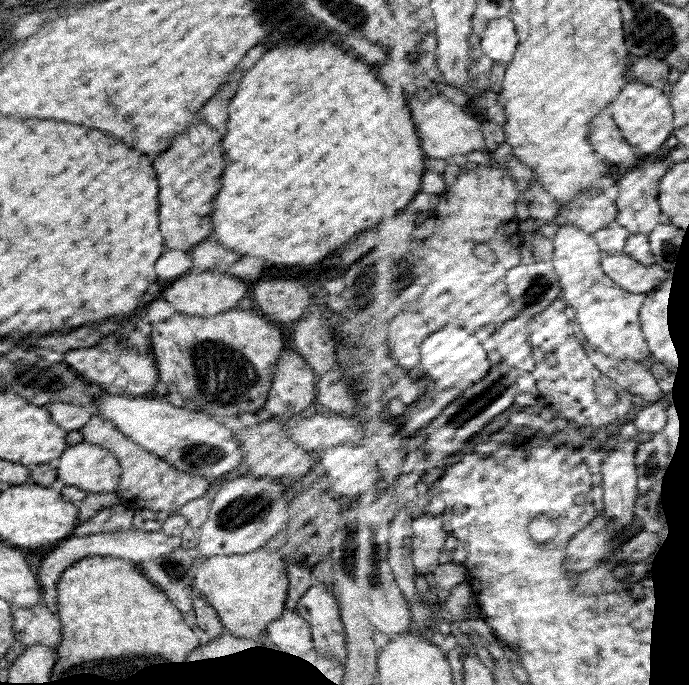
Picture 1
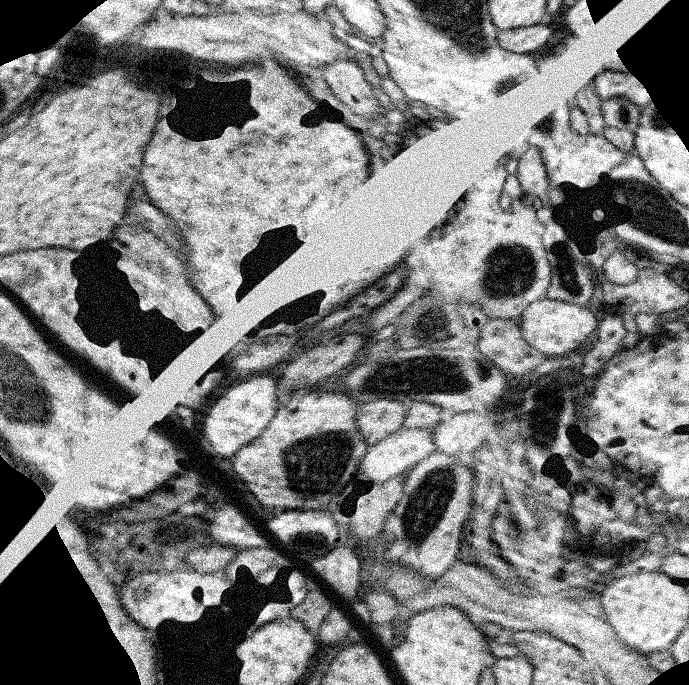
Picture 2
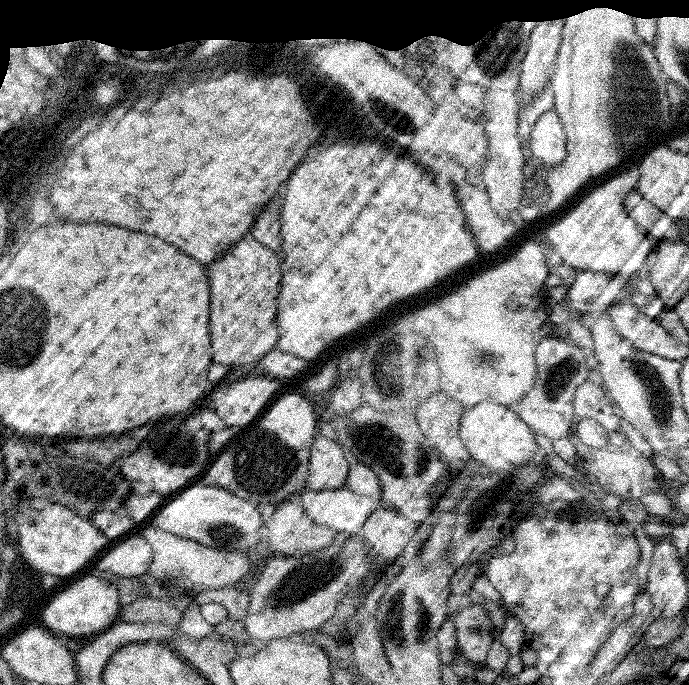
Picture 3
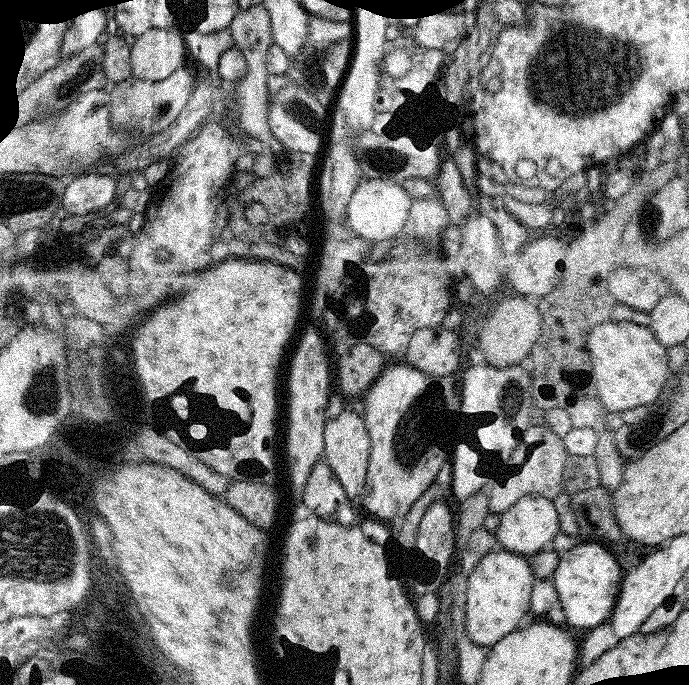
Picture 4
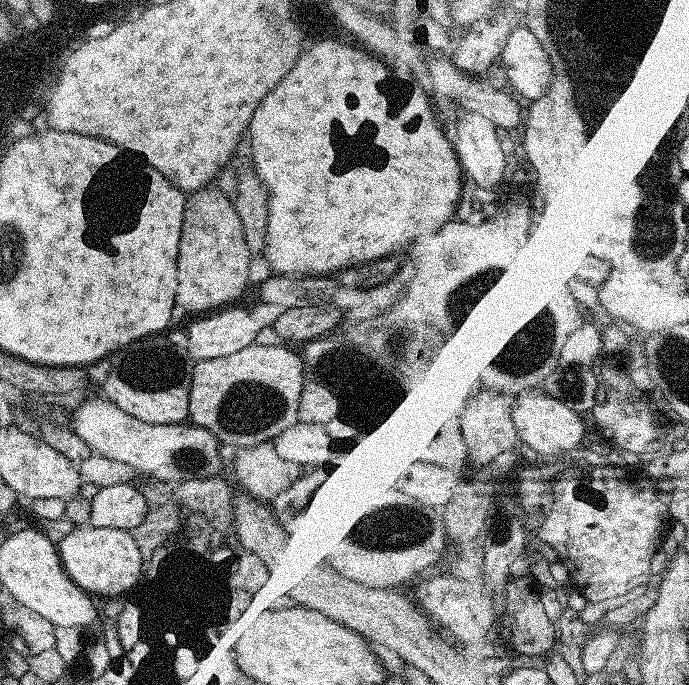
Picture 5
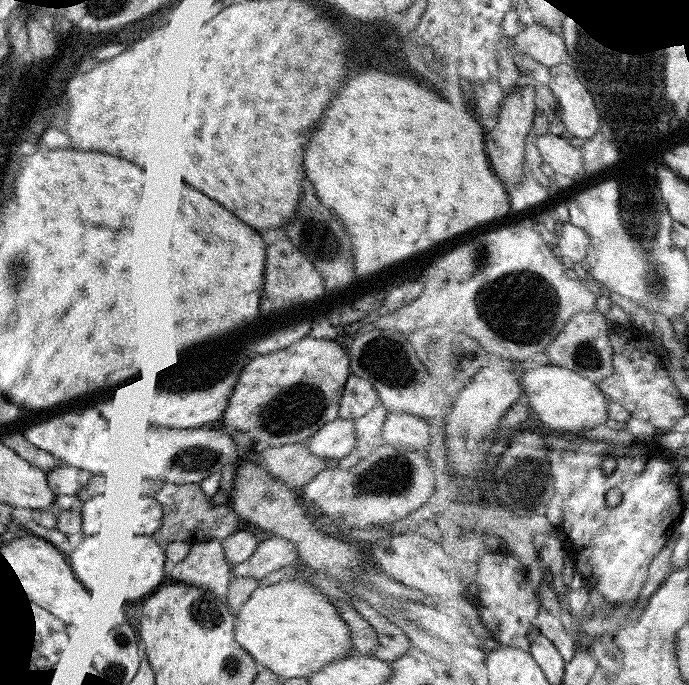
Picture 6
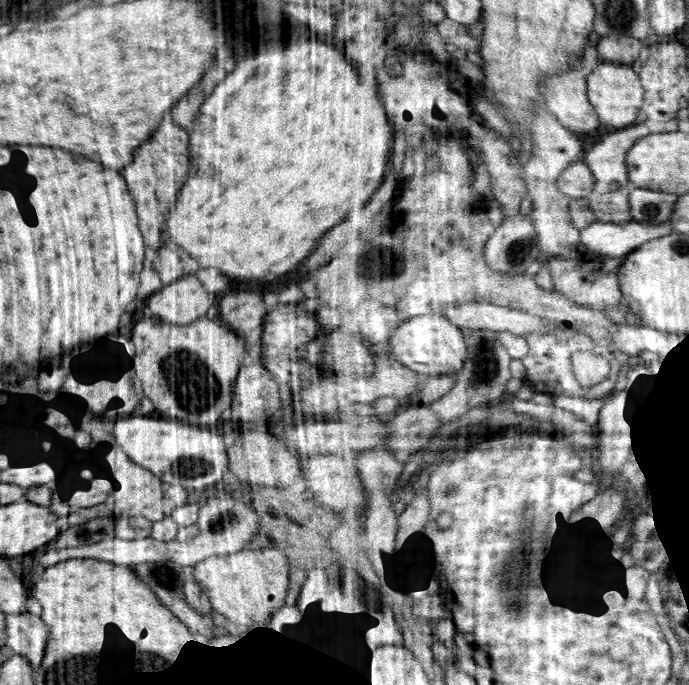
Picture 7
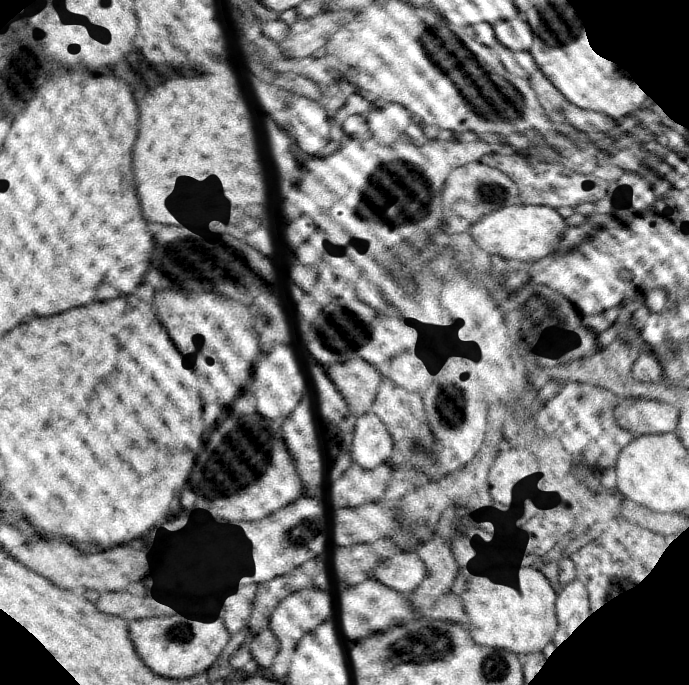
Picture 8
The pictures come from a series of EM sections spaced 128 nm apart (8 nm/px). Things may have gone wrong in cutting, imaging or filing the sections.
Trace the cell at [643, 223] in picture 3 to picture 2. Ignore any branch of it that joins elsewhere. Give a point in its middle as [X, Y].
[531, 37]

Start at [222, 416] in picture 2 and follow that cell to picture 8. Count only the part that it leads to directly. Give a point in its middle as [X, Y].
[279, 380]

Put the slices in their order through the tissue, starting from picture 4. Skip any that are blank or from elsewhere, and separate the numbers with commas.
4, 7, 1, 3, 2, 5, 6, 8

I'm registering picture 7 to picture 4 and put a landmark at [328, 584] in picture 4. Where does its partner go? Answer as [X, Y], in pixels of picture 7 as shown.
[94, 256]

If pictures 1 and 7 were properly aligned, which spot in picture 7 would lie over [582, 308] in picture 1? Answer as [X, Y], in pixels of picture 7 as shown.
[560, 279]

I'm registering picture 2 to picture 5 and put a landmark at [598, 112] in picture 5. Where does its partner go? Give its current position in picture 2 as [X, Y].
[454, 26]

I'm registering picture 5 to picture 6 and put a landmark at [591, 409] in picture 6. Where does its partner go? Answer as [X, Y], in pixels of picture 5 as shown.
[576, 440]

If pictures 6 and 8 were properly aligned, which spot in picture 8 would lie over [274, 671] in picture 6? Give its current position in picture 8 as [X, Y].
[529, 641]

